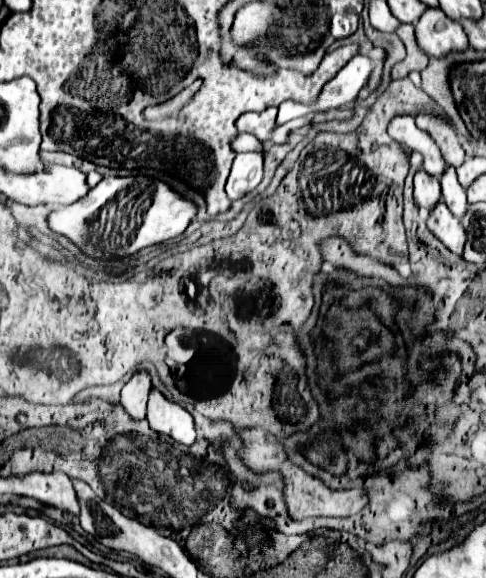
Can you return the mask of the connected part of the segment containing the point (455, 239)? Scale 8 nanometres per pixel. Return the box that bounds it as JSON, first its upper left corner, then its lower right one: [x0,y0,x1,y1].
[427,202,467,256]

